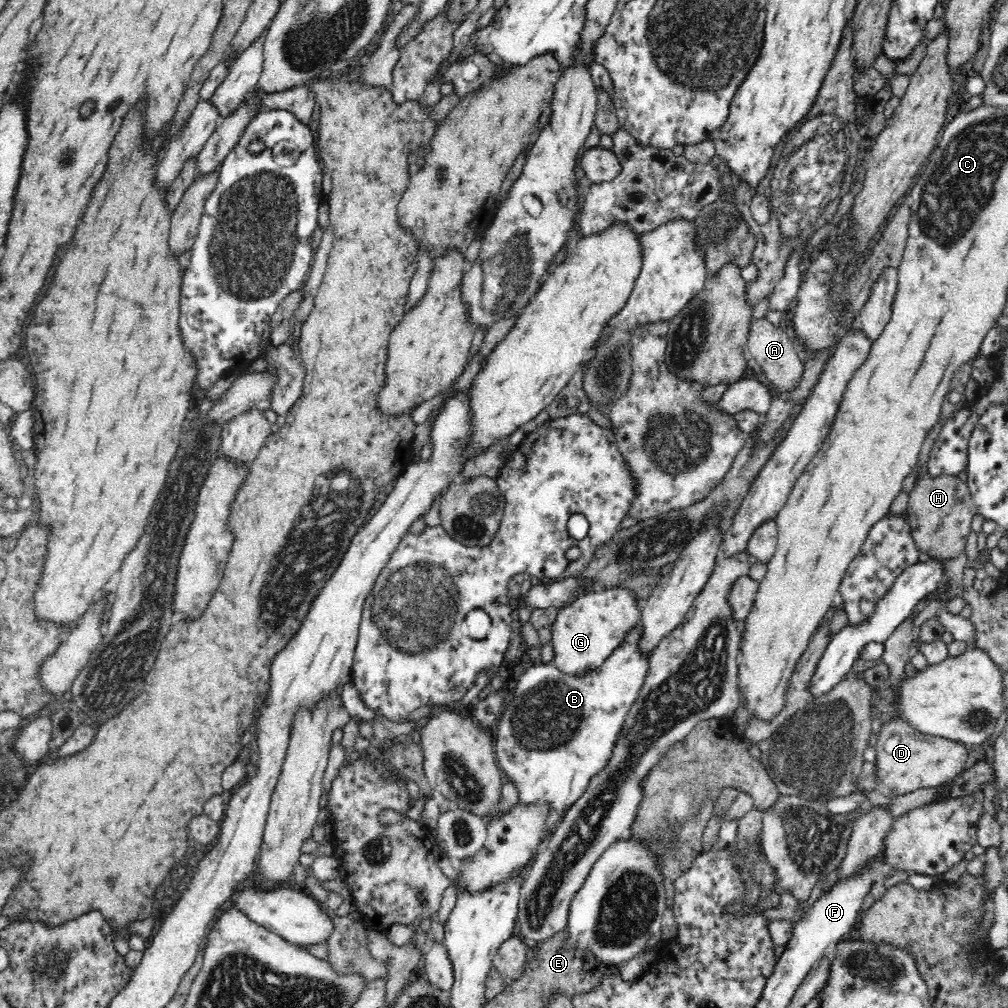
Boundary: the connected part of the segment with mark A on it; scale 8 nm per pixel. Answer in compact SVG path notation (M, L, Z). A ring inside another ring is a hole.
M765 317L751 321L749 337L747 338L748 352L754 362L762 368L768 389L773 392L791 392L801 382L805 367L800 349L795 342L793 333L775 327Z

